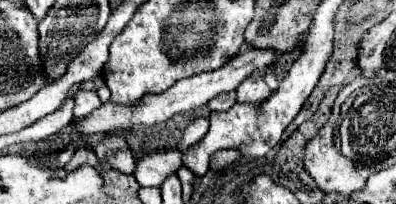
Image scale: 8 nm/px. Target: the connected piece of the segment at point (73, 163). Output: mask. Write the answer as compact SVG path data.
M78 148L76 154L74 154L74 158L66 164L66 168L68 168L68 170L74 170L74 168L78 168L82 162L88 162L88 164L92 164L92 166L98 166L98 164L100 164L98 158L96 158L96 154L94 154L92 150L88 150L88 148Z

